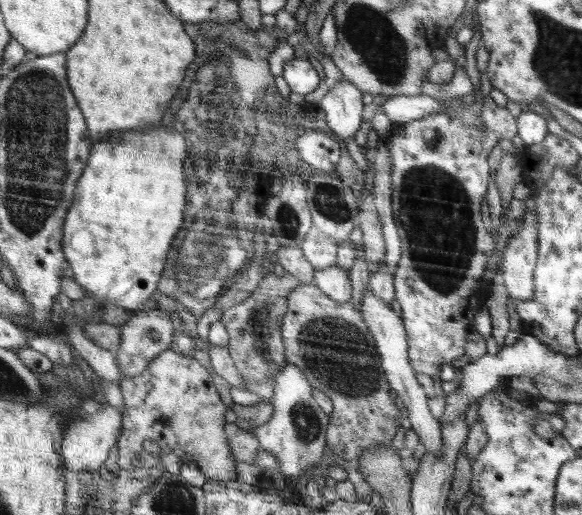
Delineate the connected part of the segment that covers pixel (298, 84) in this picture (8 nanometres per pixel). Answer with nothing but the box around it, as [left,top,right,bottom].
[282,57,321,96]

